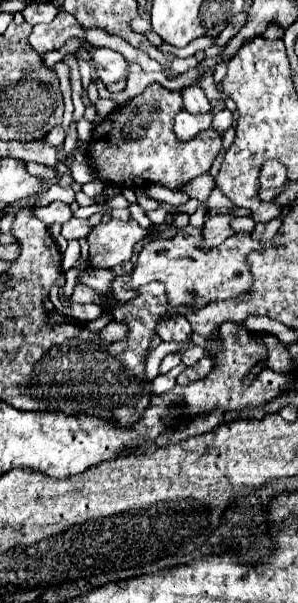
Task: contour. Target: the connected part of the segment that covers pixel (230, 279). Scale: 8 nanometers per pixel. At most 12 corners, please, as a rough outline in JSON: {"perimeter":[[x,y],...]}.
{"perimeter":[[201,230],[145,242],[123,288],[163,282],[199,310],[249,290],[245,232],[209,252]]}

